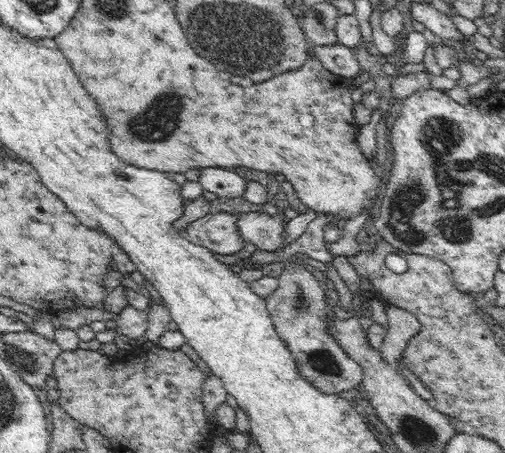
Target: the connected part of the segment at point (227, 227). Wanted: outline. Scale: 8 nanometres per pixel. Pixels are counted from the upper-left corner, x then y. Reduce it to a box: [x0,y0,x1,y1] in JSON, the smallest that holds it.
[184,212,245,255]

